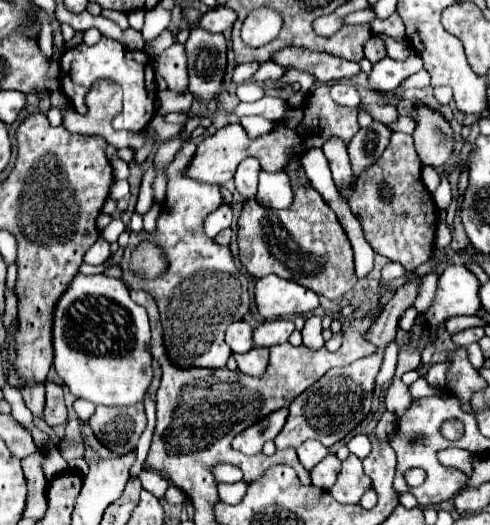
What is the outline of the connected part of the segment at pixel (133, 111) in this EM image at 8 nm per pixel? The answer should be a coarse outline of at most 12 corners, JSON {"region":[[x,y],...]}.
{"region":[[109,37],[61,57],[65,97],[87,113],[99,77],[123,87],[113,129],[143,131],[155,115],[153,59]]}

